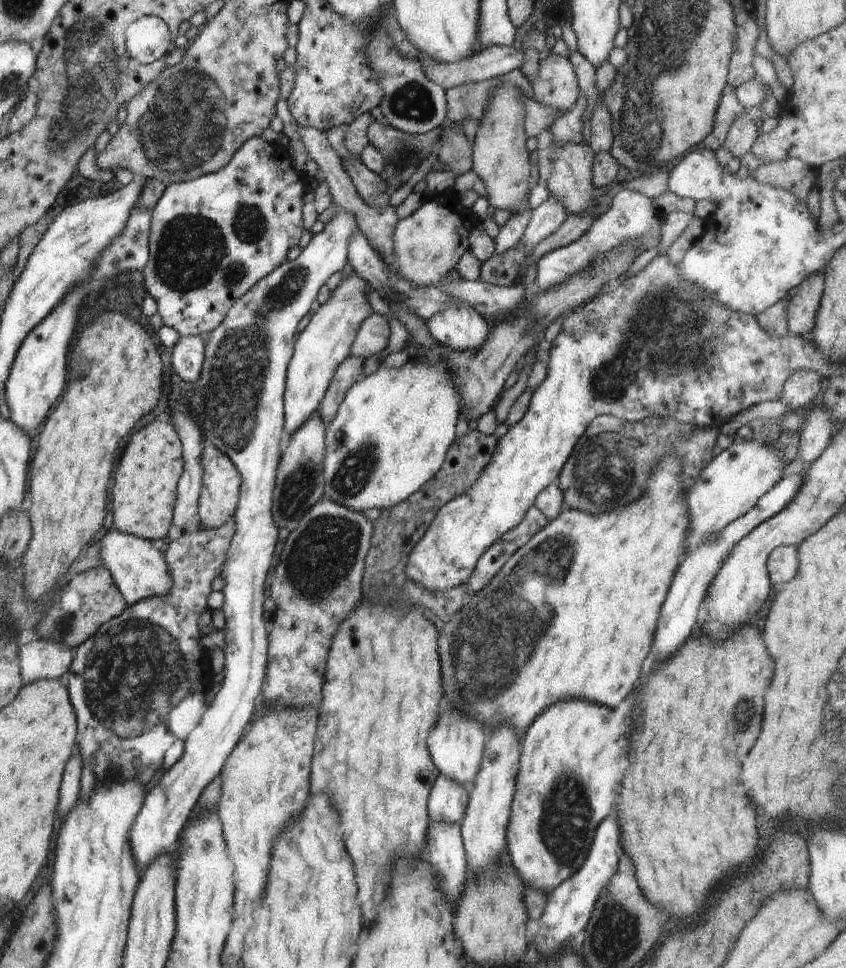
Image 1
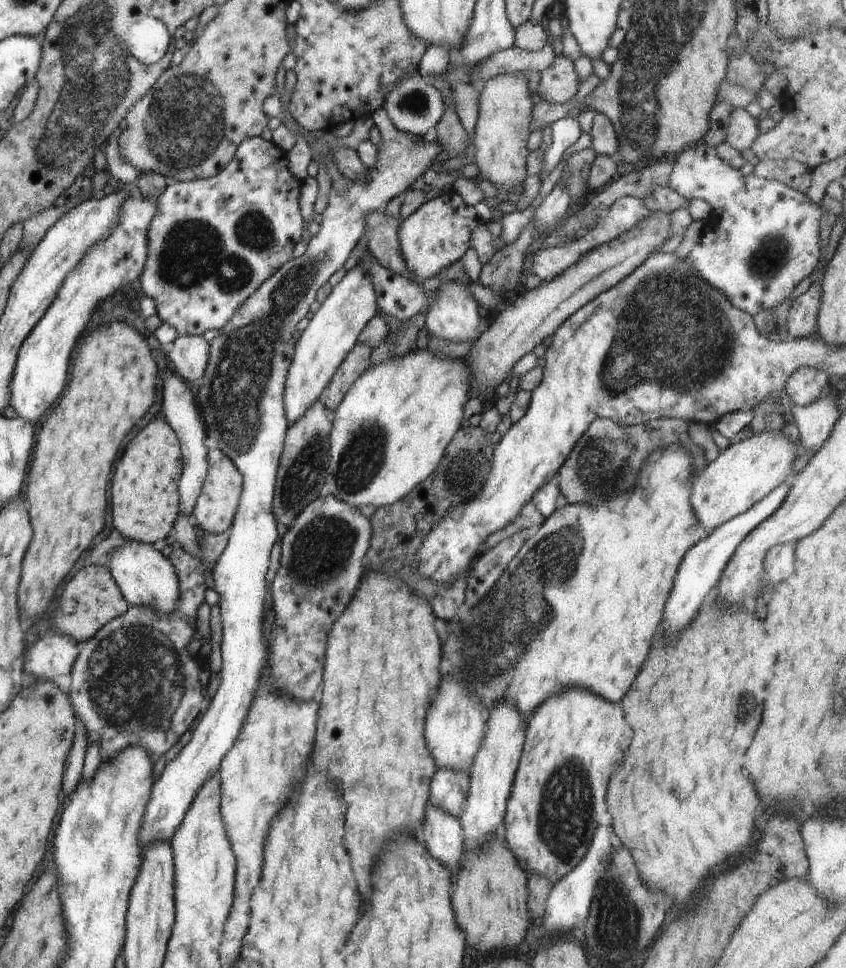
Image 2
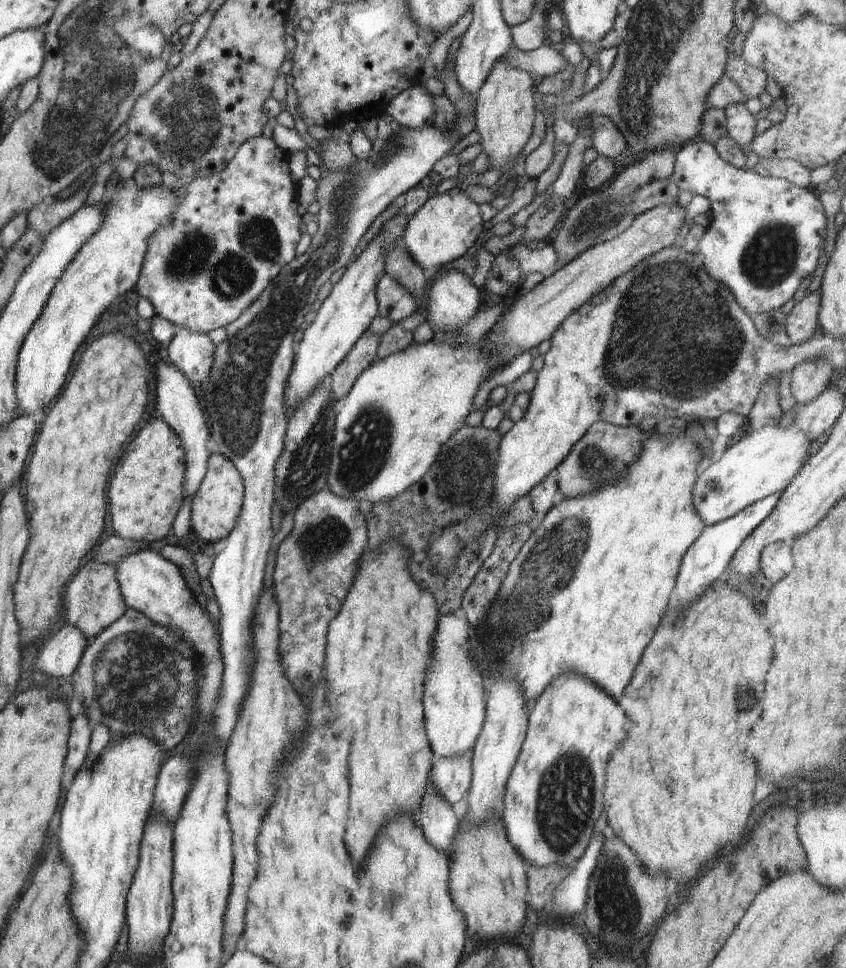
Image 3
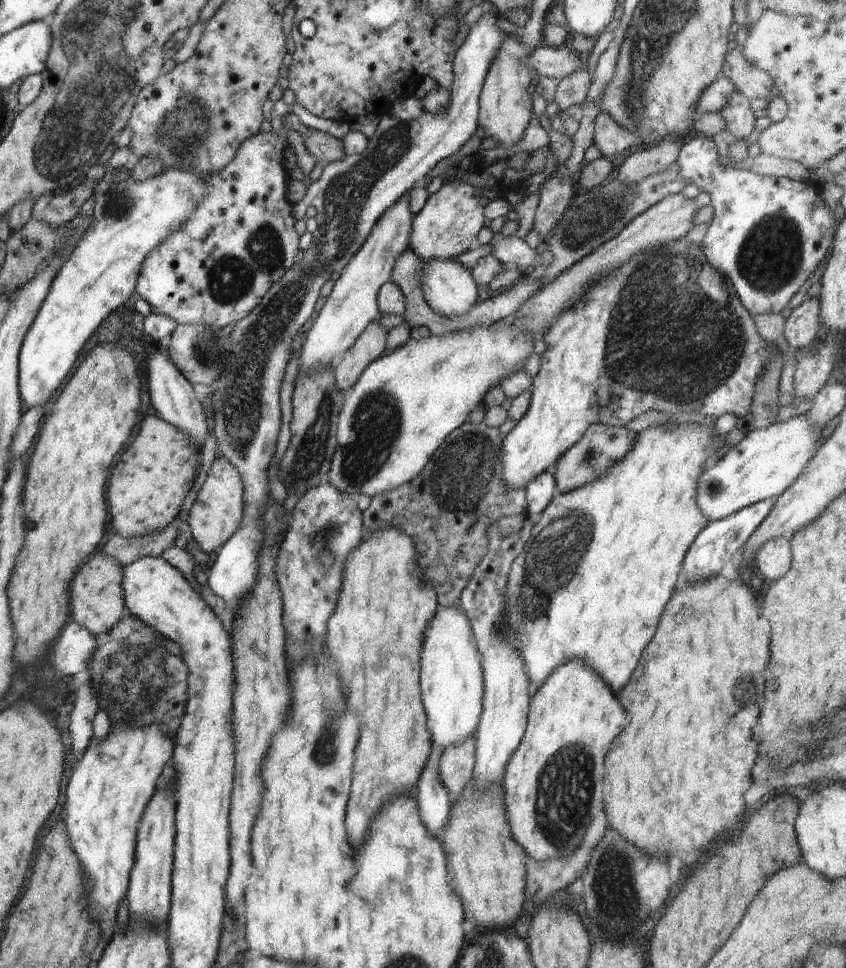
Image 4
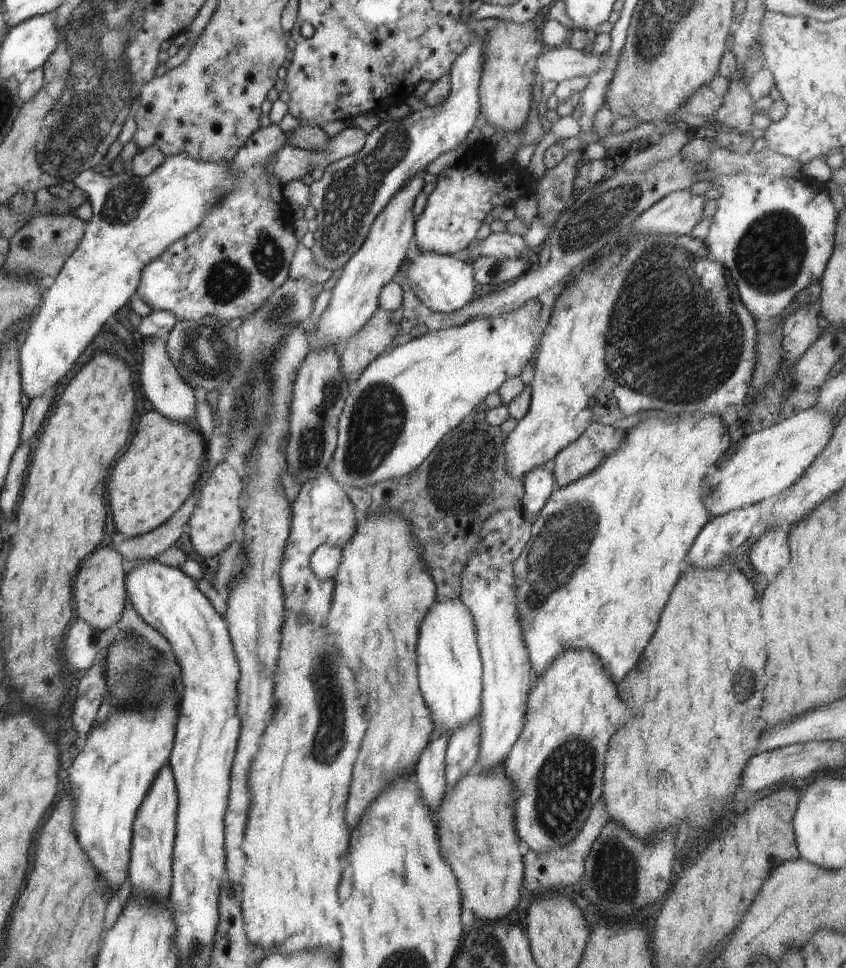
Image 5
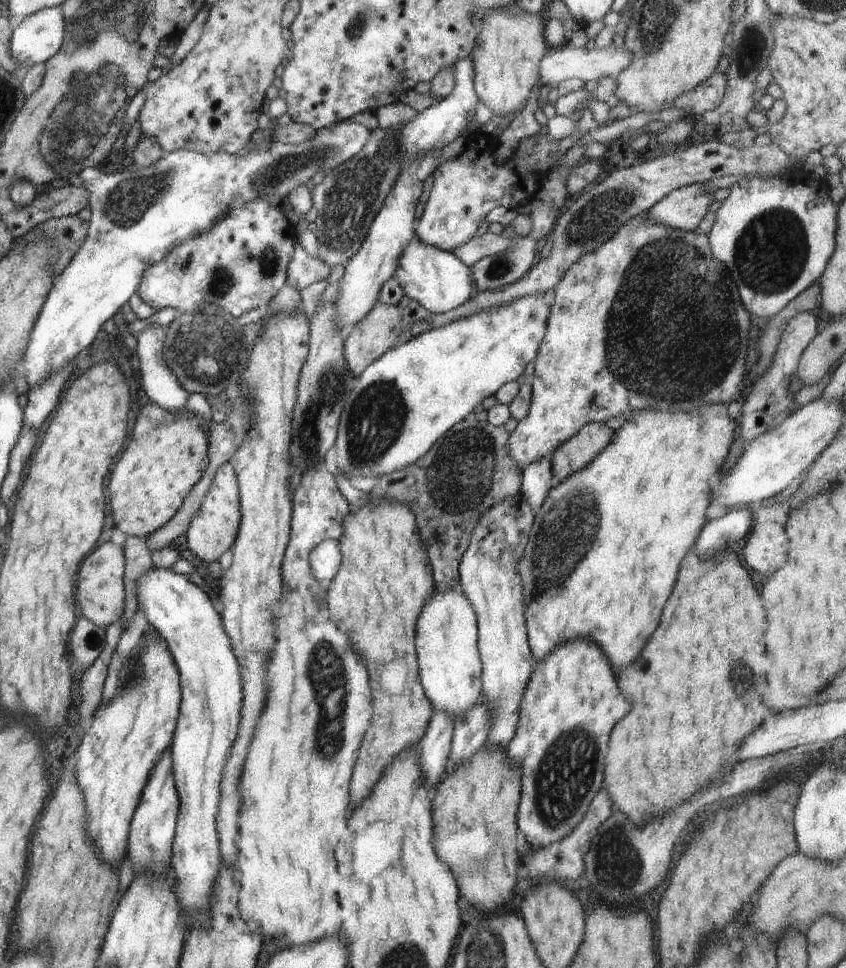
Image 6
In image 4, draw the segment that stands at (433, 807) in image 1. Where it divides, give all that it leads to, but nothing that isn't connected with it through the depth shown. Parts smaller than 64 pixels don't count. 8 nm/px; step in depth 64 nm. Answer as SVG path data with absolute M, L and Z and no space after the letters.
M475 734L461 743L446 747L440 757L439 778L446 785L449 799L454 804L463 788L471 782L475 768Z

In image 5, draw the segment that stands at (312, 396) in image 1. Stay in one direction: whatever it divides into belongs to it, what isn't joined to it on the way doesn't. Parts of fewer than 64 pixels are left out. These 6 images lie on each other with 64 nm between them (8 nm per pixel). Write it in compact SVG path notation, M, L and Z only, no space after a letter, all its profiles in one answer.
M424 171L413 174L405 182L372 223L366 240L358 252L342 267L342 274L332 288L332 298L320 315L315 332L309 336L312 349L323 349L330 345L342 347L363 324L366 324L379 307L382 287L394 280L405 264L408 252L414 244L415 216L413 206L422 192Z

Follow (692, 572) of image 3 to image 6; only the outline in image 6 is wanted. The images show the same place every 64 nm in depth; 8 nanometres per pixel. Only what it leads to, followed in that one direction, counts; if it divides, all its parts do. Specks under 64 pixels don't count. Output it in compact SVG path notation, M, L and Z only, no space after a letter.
M752 510L727 511L720 519L706 523L695 542L699 558L710 558L715 552L730 547L736 540L744 538L752 530Z

